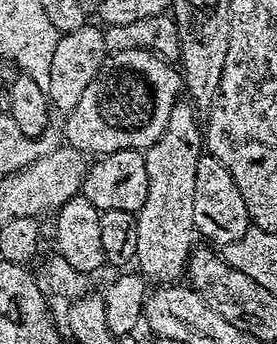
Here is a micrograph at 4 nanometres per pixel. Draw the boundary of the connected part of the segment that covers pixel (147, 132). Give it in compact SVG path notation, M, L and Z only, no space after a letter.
M119 51L106 56L95 79L87 83L87 91L71 112L64 114L63 137L68 144L88 155L114 153L116 149L139 149L146 151L163 135L171 111L183 93L181 74L170 62L157 57L151 51Z

